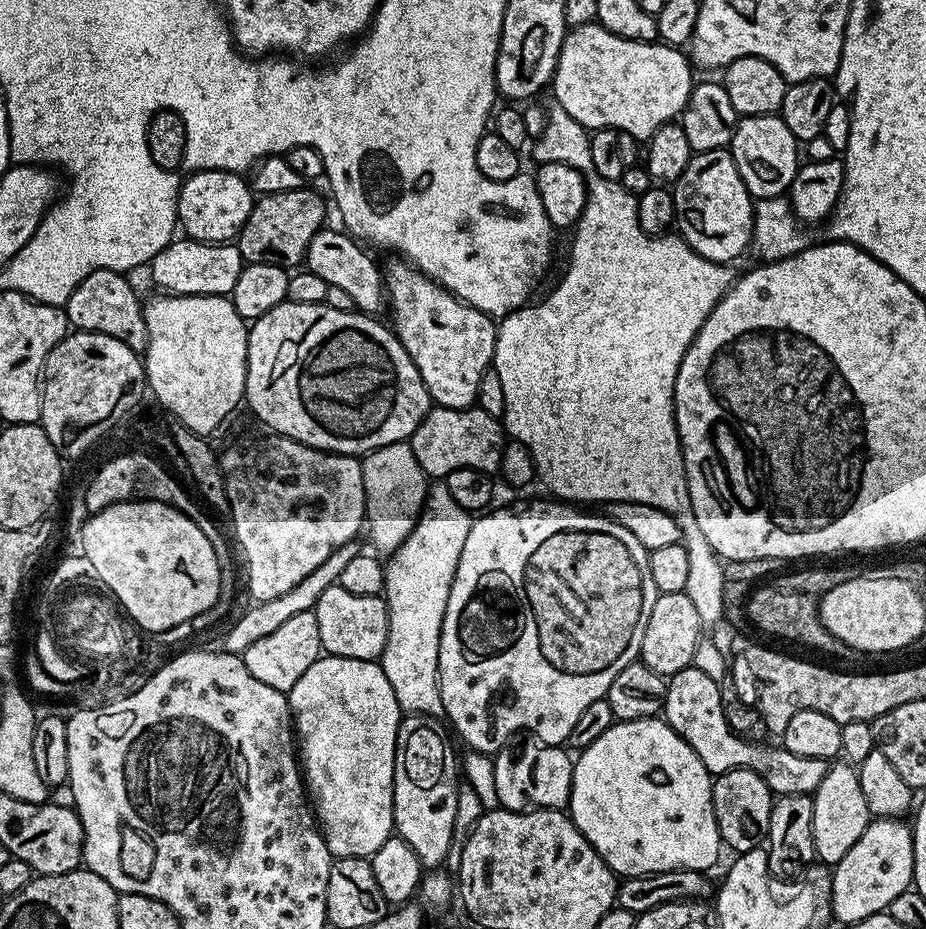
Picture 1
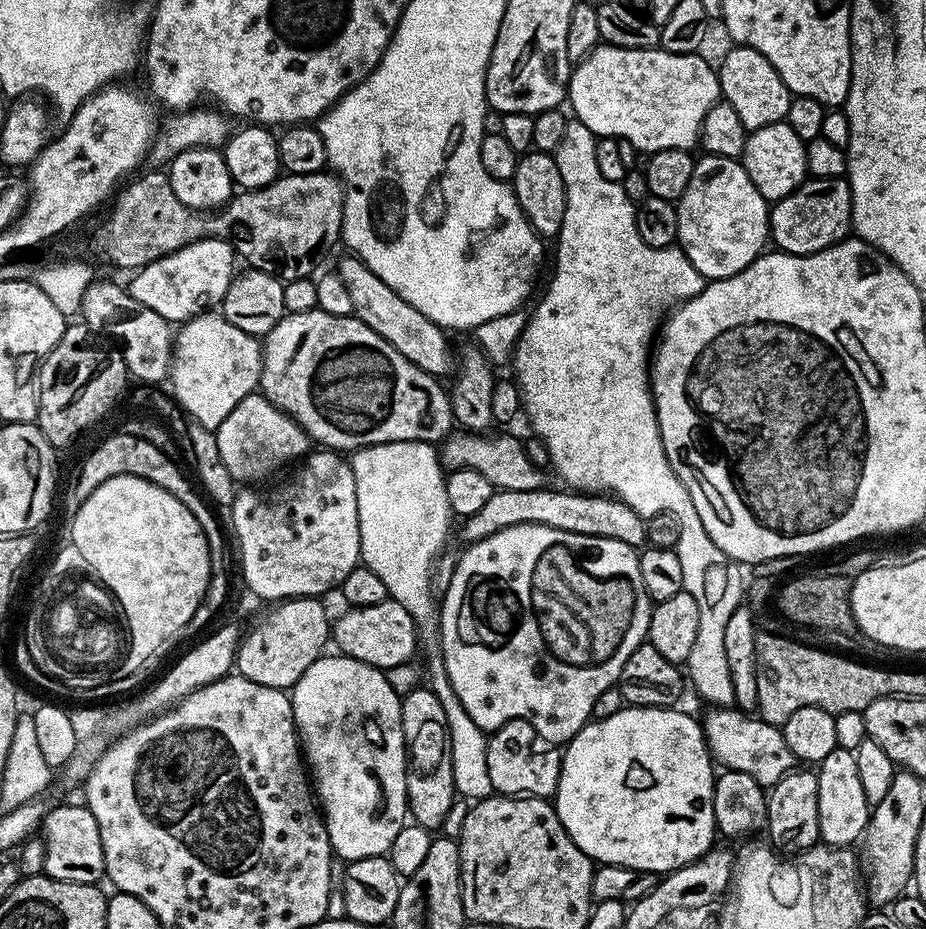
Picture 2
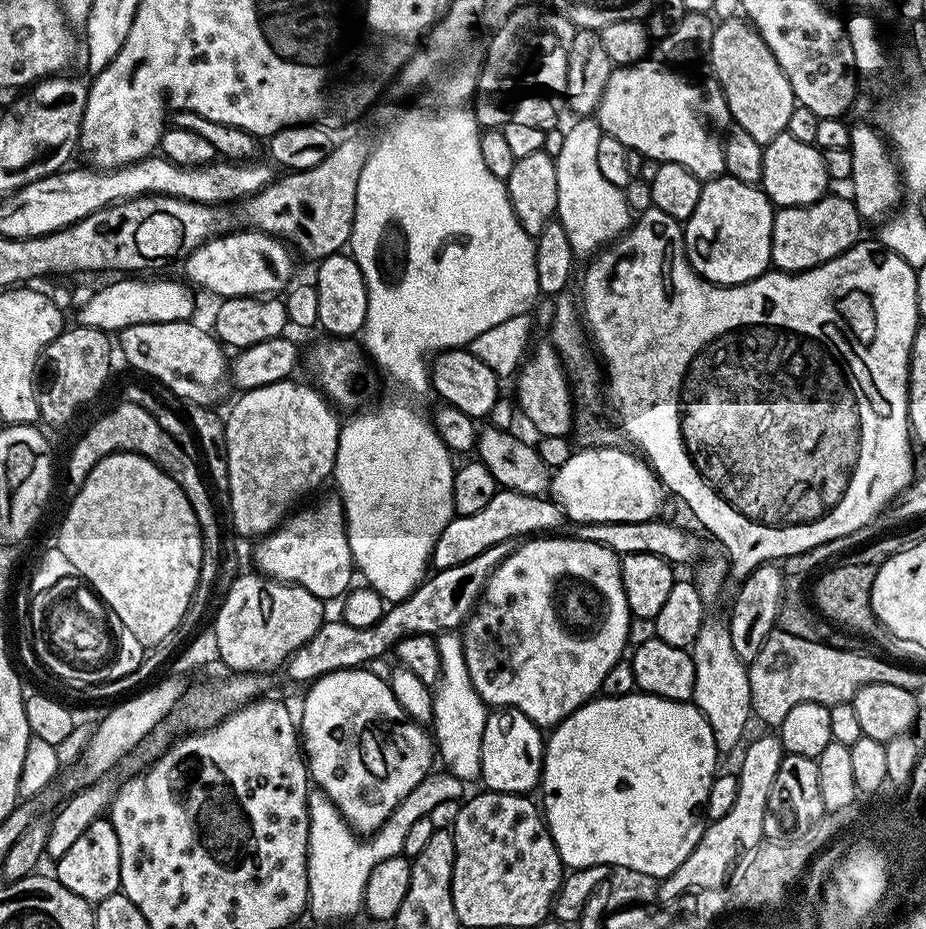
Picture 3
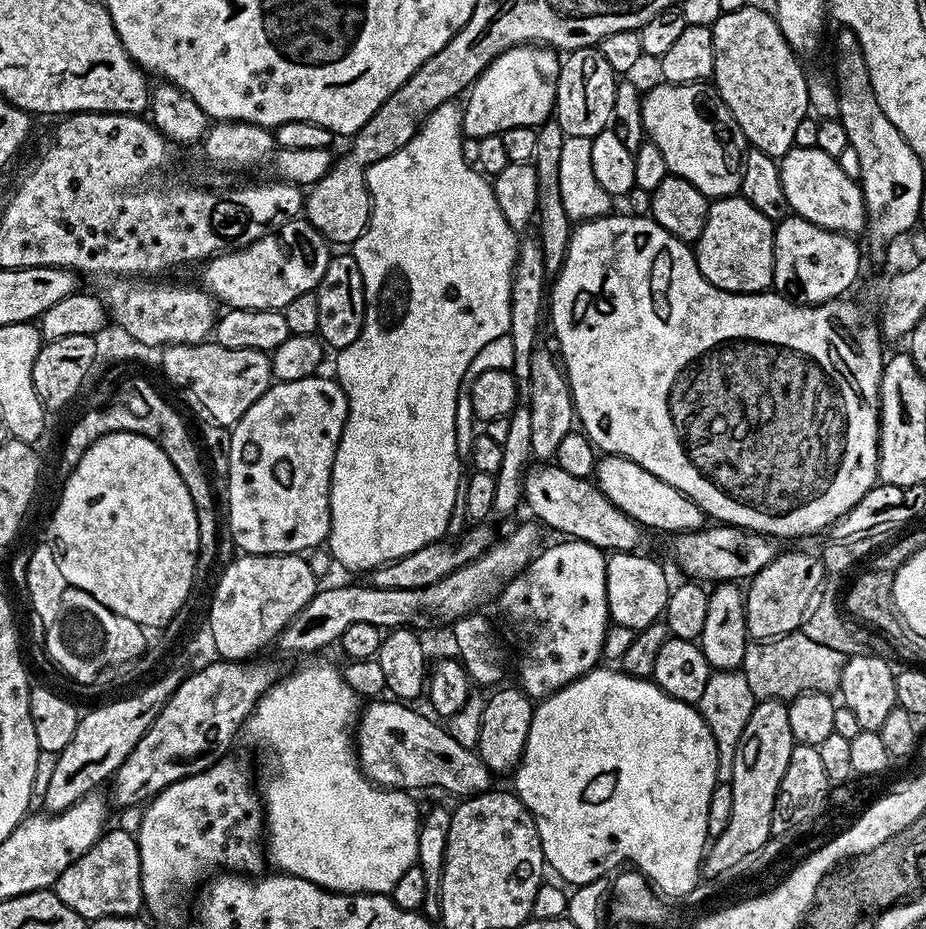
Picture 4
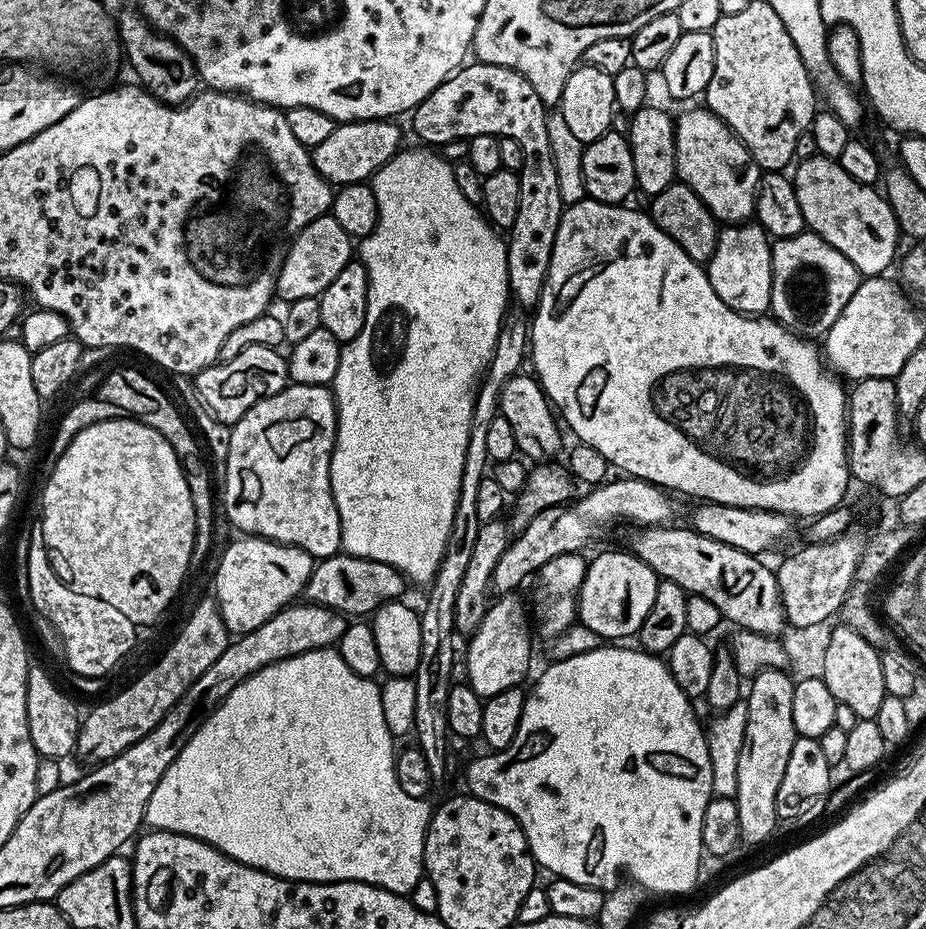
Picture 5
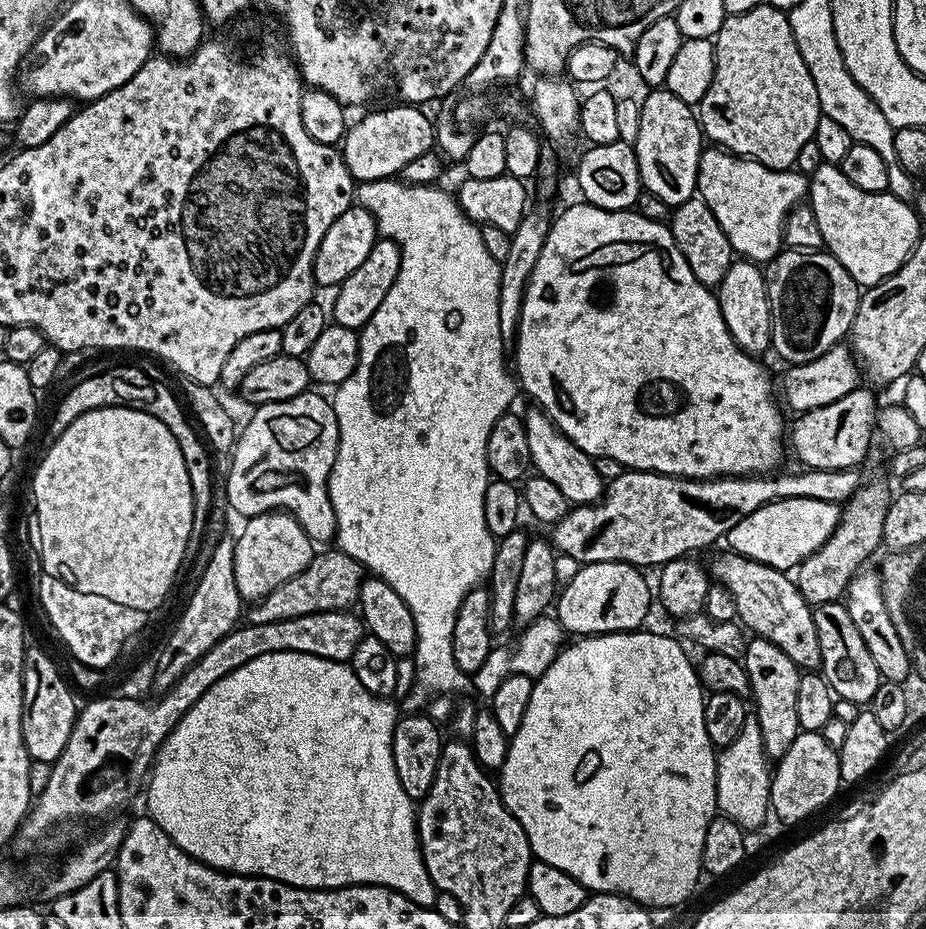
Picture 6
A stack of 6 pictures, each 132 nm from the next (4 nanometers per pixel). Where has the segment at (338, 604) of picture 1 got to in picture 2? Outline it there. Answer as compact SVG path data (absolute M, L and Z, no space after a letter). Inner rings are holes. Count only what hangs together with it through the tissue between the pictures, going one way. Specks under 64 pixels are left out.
M394 599L378 602L378 606L349 607L340 617L335 617L330 636L339 651L358 662L387 670L409 663L418 652L418 629L416 619Z

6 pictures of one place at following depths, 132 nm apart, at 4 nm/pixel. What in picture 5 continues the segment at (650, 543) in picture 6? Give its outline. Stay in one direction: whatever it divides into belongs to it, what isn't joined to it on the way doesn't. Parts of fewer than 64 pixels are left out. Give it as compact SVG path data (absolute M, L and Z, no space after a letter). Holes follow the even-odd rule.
M612 478L593 487L589 496L581 495L569 503L542 510L542 514L538 514L534 522L530 522L530 526L526 526L526 530L509 543L506 554L498 558L498 566L494 566L492 575L493 589L500 594L517 591L521 587L519 584L528 575L529 579L539 572L546 562L550 562L550 558L571 552L583 553L591 540L598 539L607 528L623 520L628 524L636 524L632 526L664 526L671 521L668 519L672 516L673 497L665 489L651 484L649 480L620 479L624 480Z

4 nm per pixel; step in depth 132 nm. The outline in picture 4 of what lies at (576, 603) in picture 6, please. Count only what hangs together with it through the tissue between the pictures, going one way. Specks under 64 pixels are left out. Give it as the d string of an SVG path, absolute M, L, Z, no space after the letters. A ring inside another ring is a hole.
M635 551L612 552L607 557L606 598L608 614L612 624L642 629L657 623L663 617L664 607L668 601L670 583L664 568L648 556L636 556Z

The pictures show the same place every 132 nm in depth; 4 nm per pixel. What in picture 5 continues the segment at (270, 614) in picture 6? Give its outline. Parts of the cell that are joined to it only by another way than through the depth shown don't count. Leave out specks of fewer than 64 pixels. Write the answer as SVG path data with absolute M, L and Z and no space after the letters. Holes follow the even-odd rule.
M337 554L323 557L313 567L302 596L309 604L321 604L345 618L368 618L383 604L401 599L406 577L394 566L361 556Z

